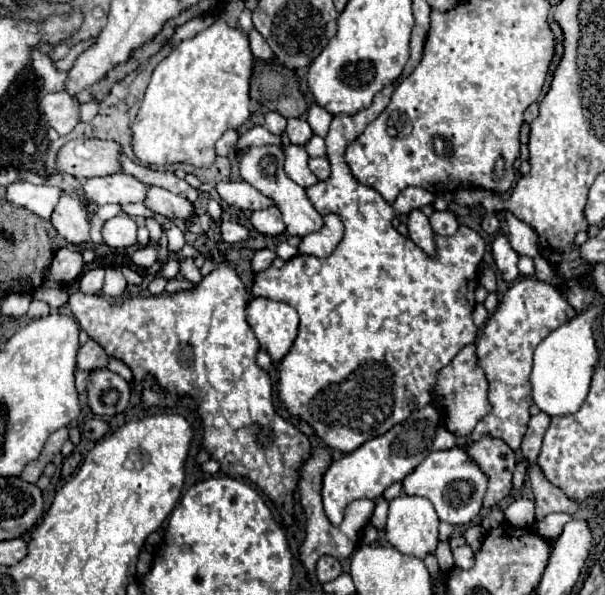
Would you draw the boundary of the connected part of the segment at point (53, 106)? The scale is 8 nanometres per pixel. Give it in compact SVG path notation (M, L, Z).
M65 90L53 92L39 98L39 112L45 116L47 124L59 132L59 136L65 136L77 126L79 102L65 94Z

